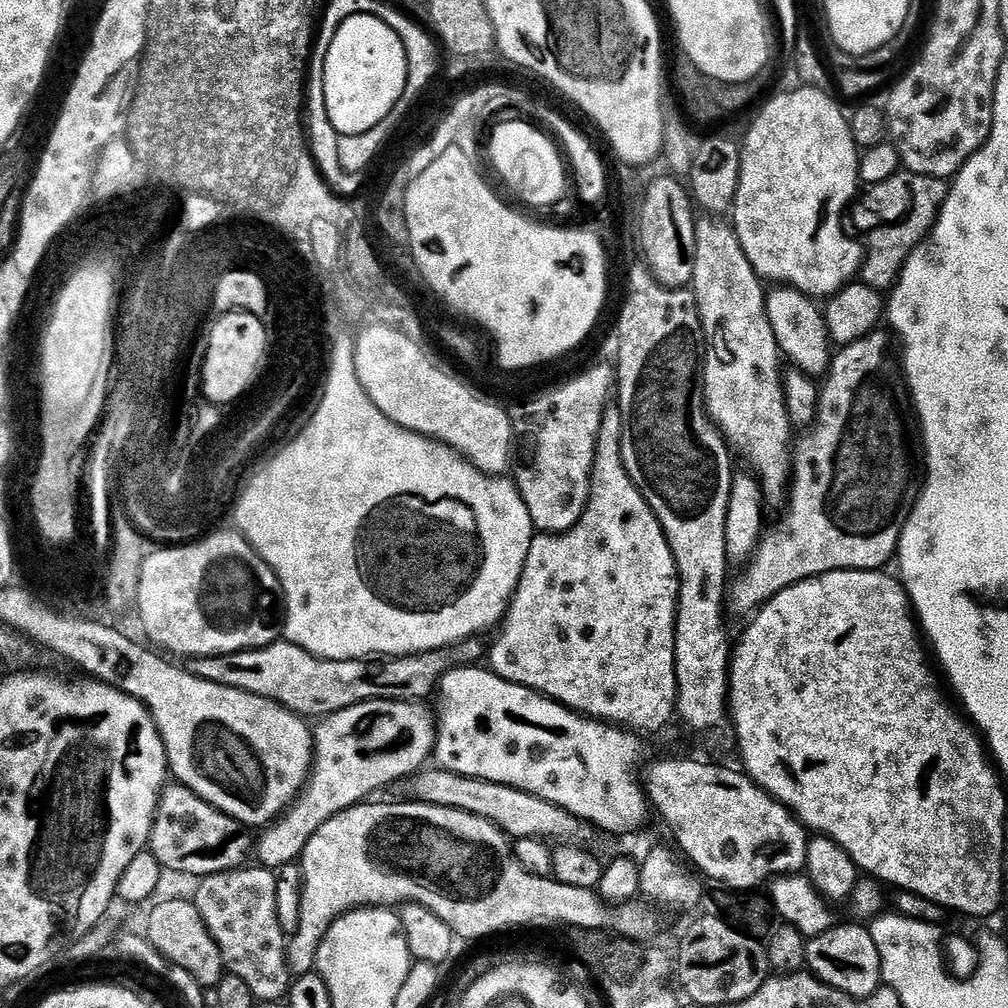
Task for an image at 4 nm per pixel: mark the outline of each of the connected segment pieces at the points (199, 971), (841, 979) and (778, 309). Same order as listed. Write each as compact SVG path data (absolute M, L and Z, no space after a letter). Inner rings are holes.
M174 901L158 906L151 914L147 940L165 959L188 971L205 989L215 989L226 974L222 954L193 902Z
M837 923L830 930L811 937L807 941L806 968L822 983L829 984L830 987L837 988L839 992L853 996L856 1000L865 1000L867 996L873 996L882 987L880 955L878 946L874 946L871 931L863 923L855 923Z
M776 286L767 293L764 305L770 326L774 330L774 338L779 346L783 359L788 360L793 369L804 372L811 378L820 378L827 373L834 355L834 345L828 335L828 327L824 321L821 305L815 299L787 286Z

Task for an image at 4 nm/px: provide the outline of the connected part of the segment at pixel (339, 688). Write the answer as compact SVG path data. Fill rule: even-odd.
M281 638L275 644L265 648L252 648L248 652L232 652L229 656L198 656L189 659L186 670L194 674L194 678L202 678L206 682L214 682L222 686L237 688L255 696L278 702L283 708L289 708L301 718L316 716L323 718L338 710L346 710L350 706L358 706L371 700L389 700L390 702L406 702L415 704L427 701L427 696L437 691L444 673L469 663L472 656L471 643L461 642L450 648L442 648L438 652L421 652L415 656L394 656L383 661L379 668L375 659L367 660L319 660L287 638Z

